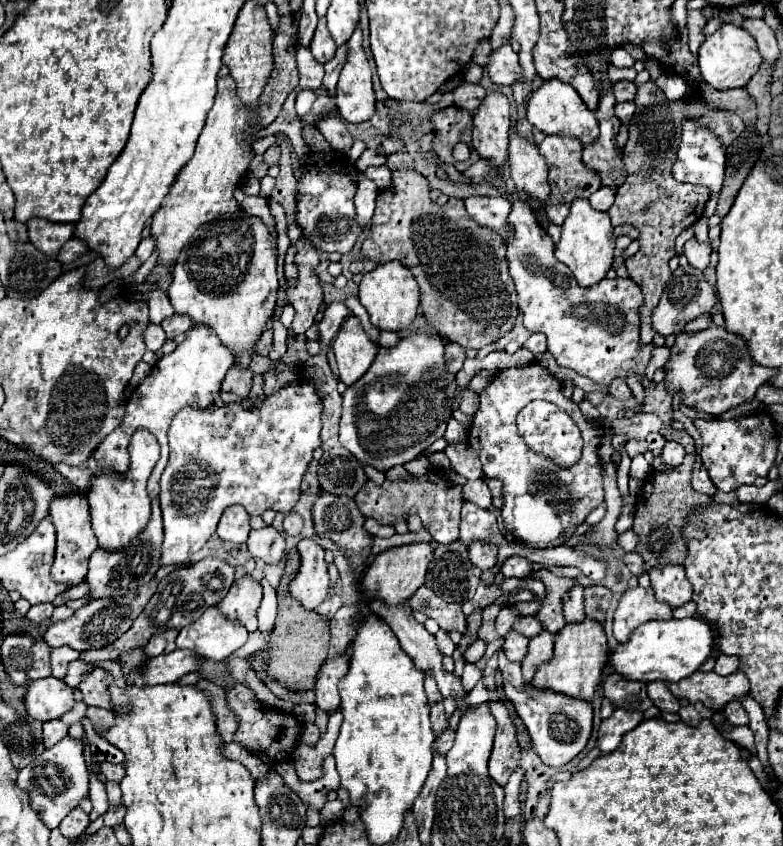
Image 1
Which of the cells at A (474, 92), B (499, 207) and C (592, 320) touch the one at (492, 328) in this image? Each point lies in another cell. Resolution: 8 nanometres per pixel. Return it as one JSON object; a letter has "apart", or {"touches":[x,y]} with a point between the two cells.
{"A":"apart","B":{"touches":[481,223]},"C":{"touches":[511,277]}}

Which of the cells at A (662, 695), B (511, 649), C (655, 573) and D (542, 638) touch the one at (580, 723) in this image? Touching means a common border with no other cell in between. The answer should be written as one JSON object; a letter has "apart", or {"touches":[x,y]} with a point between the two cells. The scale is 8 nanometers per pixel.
{"A":"apart","B":{"touches":[508,658]},"C":"apart","D":{"touches":[522,674]}}

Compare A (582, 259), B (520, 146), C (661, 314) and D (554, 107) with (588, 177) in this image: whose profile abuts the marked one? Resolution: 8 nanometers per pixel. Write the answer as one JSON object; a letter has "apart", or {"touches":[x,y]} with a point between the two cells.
{"A":{"touches":[570,206]},"B":{"touches":[547,173]},"C":"apart","D":{"touches":[567,136]}}

